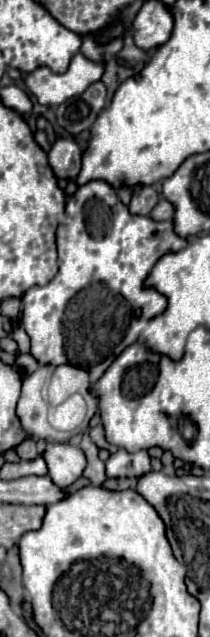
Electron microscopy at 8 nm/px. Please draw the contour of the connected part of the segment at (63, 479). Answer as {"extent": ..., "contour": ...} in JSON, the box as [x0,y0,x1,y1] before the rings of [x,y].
{"extent":[43,443,85,487],"contour":[[[47,443],[43,457],[49,467],[49,477],[59,487],[69,487],[77,481],[85,469],[85,455],[79,447],[69,443]]]}

